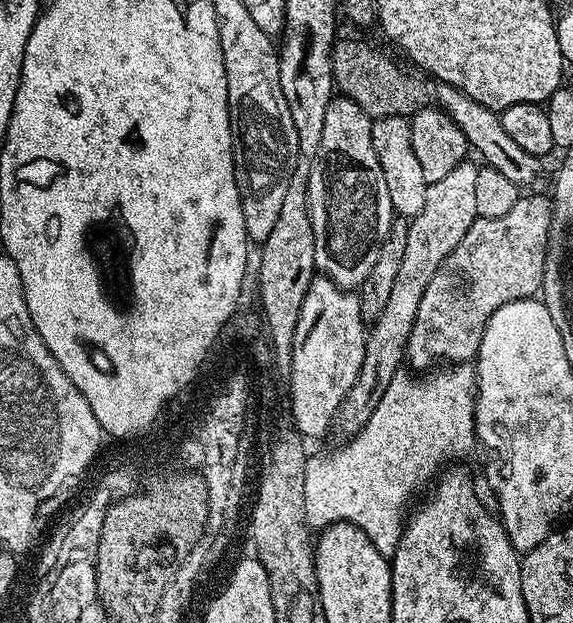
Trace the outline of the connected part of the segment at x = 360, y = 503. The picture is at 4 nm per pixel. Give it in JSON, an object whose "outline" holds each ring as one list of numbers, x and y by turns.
{"outline":[[474,365,443,368,436,378,427,378,423,383,403,377,395,377,393,384,385,388,385,396,373,408,365,428,344,441,347,443,340,450,308,457,305,468,308,527,348,522,369,536,377,552,388,556,394,554,403,535,403,505,423,485,426,487,444,464,463,460,477,446]]}

